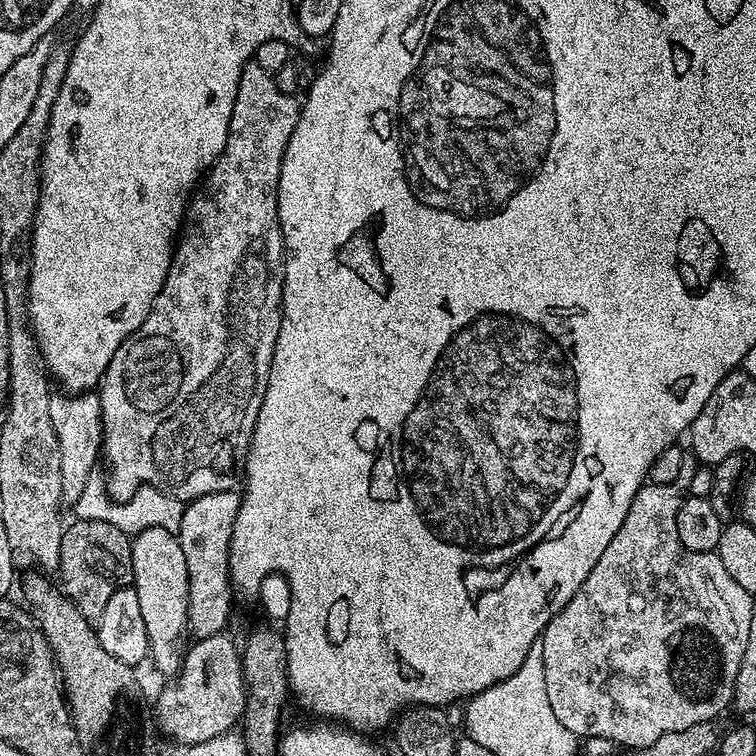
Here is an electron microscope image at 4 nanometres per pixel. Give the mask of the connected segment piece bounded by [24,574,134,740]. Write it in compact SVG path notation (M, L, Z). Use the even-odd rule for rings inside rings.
M36 575L40 576L28 576L24 580L24 596L29 604L27 607L32 619L47 629L53 647L60 656L61 667L64 668L65 679L71 691L81 739L96 738L98 732L104 728L104 718L114 708L112 704L116 702L116 696L130 694L133 665L118 662L114 654L106 651L96 636L93 621L82 618L78 606L74 606L74 602L69 600L53 581L52 585L47 575Z

